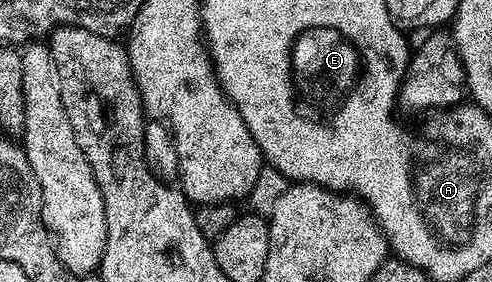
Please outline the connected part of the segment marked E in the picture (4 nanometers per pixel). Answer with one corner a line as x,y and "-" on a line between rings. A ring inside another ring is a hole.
302,25
302,29
290,37
290,45
286,45
286,85
290,85
290,110
294,117
303,117
310,125
334,125
334,121
346,113
346,105
354,101
354,93
362,89
362,81
366,81
366,53
362,53
362,45
358,45
350,33
342,33
338,25

